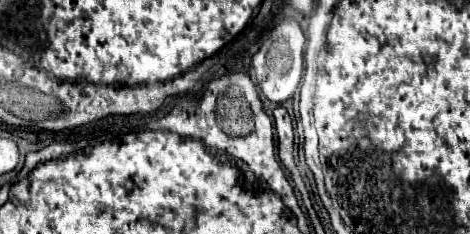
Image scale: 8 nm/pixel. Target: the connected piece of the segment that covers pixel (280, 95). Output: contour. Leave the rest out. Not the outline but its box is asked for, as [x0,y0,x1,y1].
[252,18,306,104]

